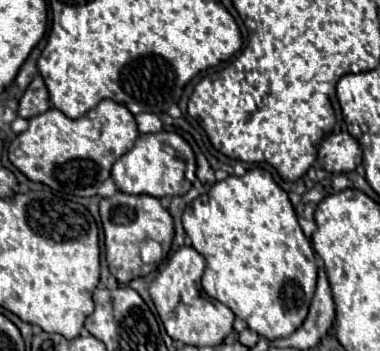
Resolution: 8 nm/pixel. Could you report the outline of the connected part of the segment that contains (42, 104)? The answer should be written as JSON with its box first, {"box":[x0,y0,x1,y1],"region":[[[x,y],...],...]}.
{"box":[18,75,50,119],"region":[[[36,75],[20,99],[18,115],[24,119],[30,119],[34,115],[44,113],[46,109],[50,109],[50,95],[44,85],[44,79],[40,75]]]}

